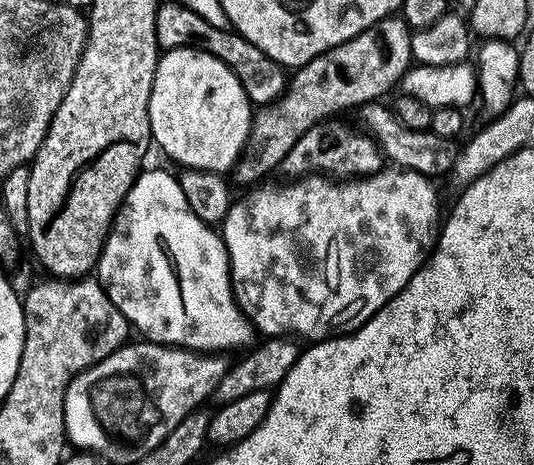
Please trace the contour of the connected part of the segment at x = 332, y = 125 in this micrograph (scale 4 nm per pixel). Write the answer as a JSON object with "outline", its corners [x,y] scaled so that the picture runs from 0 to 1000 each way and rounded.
{"outline":[[[616,256],[581,273],[551,316],[528,342],[522,370],[534,372],[534,383],[560,385],[579,376],[612,376],[624,385],[657,385],[661,381],[691,381],[721,361],[723,340],[712,325],[712,314],[697,297],[695,284],[650,269],[644,256]]]}

